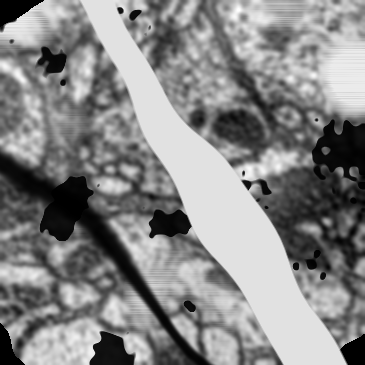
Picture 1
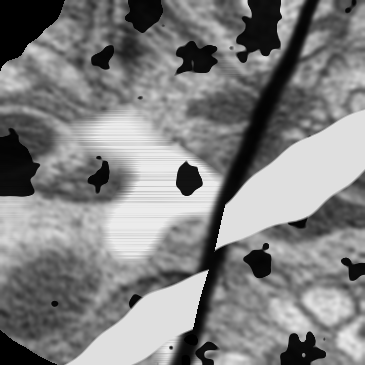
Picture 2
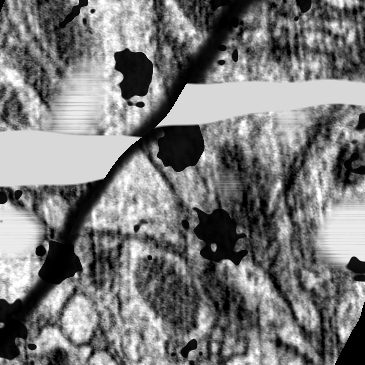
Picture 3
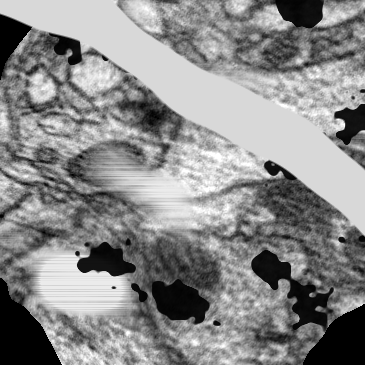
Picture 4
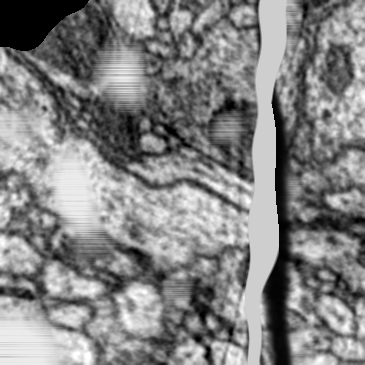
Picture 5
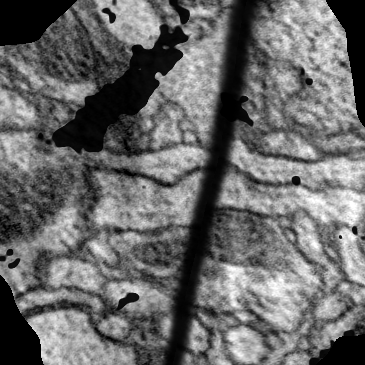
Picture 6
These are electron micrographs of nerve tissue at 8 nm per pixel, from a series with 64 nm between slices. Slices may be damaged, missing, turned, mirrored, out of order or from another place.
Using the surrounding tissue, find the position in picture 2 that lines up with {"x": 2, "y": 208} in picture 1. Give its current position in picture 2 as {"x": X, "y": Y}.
{"x": 69, "y": 285}

